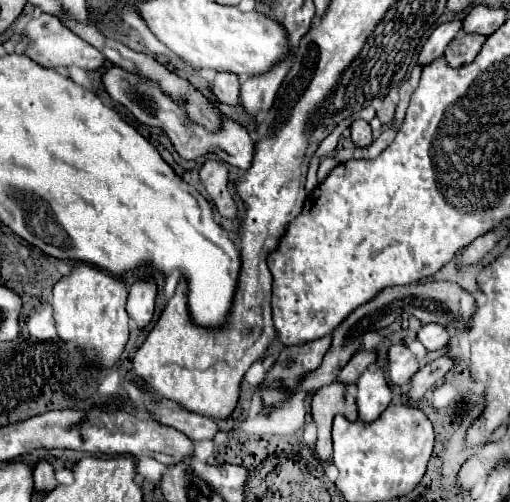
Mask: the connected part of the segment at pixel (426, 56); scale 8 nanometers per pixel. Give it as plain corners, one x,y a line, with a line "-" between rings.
454,20
454,22
446,22
442,26
438,26
432,36
426,40
426,44
422,46
422,52
420,52
420,58
418,58
418,64
424,68
428,64
432,64
436,58
440,58
448,46
448,42
460,32
462,28
462,22

